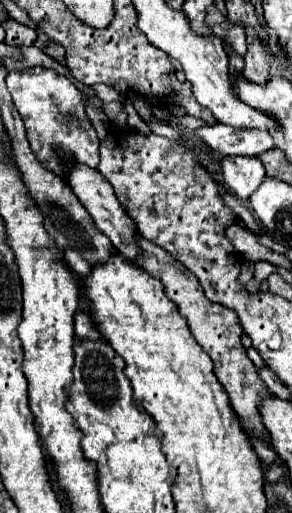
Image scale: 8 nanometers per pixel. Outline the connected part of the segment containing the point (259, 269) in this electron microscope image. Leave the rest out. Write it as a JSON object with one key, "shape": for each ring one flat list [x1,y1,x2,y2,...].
{"shape":[[257,260,255,262,255,280,257,282,263,282,271,272,275,272,275,266,265,262,265,260]]}

